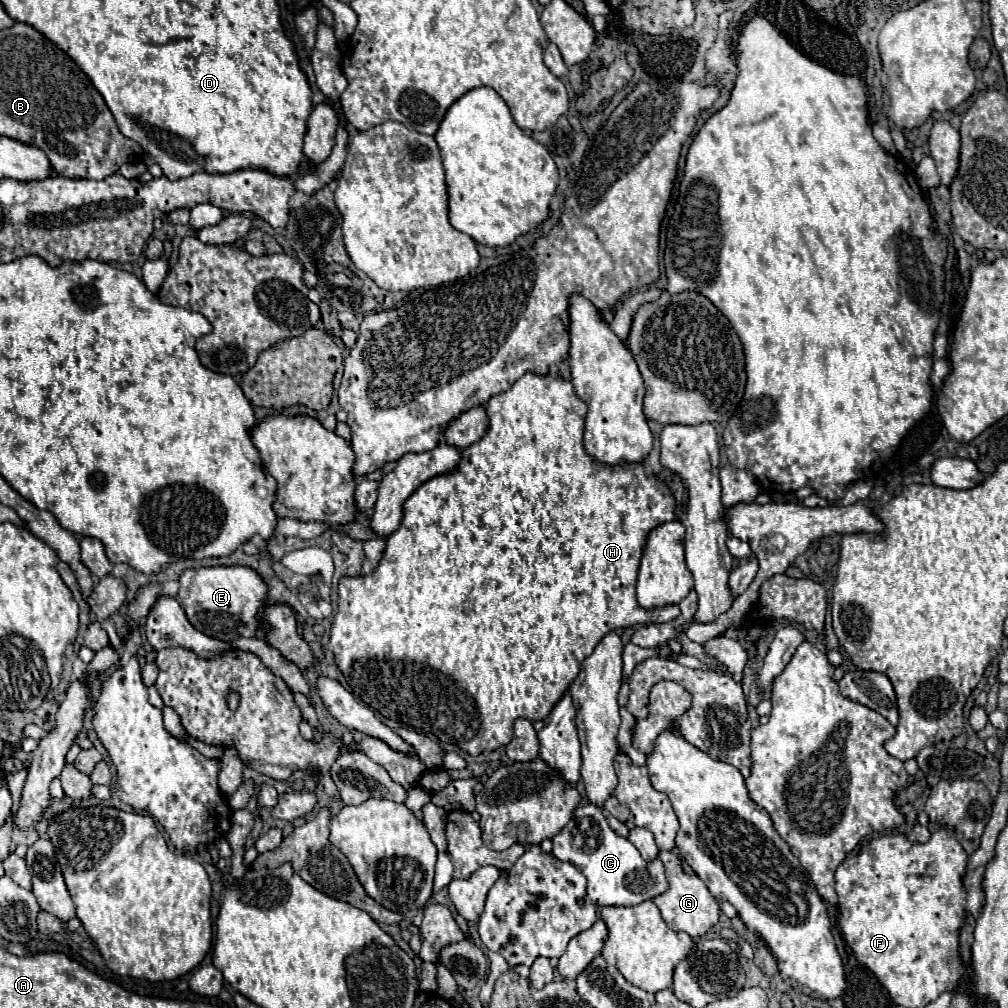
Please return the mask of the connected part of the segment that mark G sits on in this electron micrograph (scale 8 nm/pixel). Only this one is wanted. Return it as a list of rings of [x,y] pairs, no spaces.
[[[662,851],[658,855],[658,859],[664,863],[666,877],[668,877],[668,889],[664,893],[660,893],[660,897],[652,899],[658,905],[658,909],[662,913],[662,919],[666,921],[666,925],[672,931],[684,931],[692,939],[704,937],[718,923],[720,909],[718,909],[716,899],[712,897],[712,893],[708,891],[708,887],[704,885],[704,881],[696,873],[690,873],[682,867],[682,859],[676,853]]]

